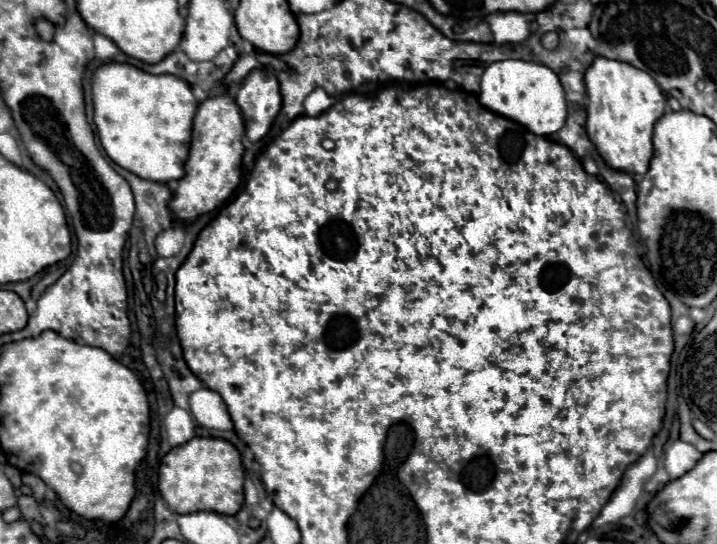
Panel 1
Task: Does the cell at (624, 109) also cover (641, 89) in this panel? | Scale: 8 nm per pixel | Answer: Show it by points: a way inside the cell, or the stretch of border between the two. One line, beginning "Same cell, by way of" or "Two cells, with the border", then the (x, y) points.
Same cell, by way of (630, 105), (634, 91)

